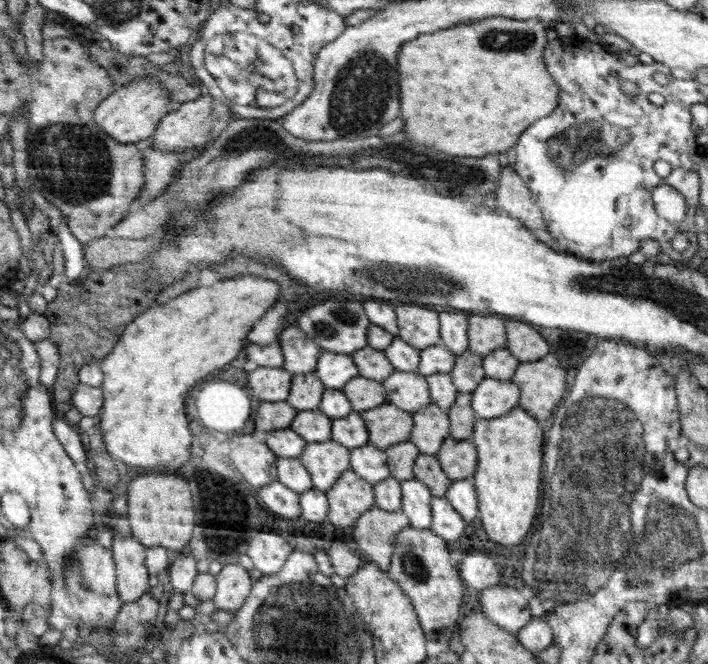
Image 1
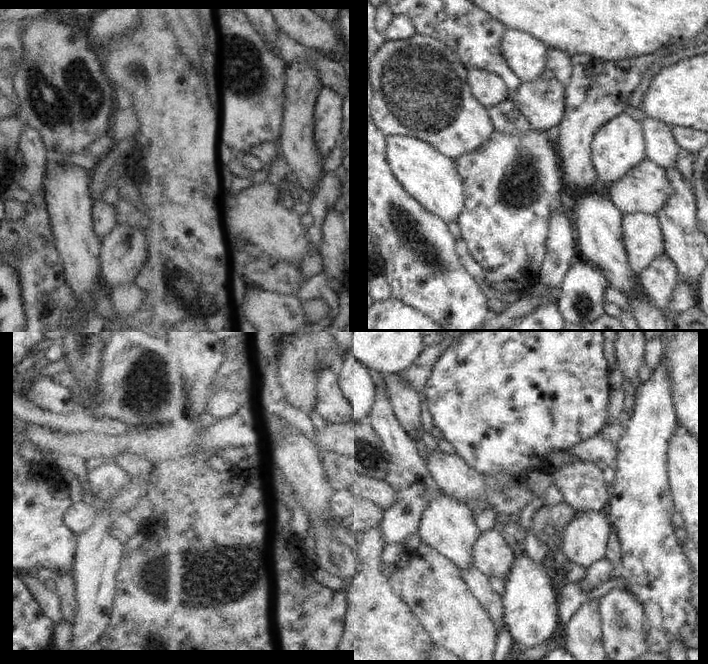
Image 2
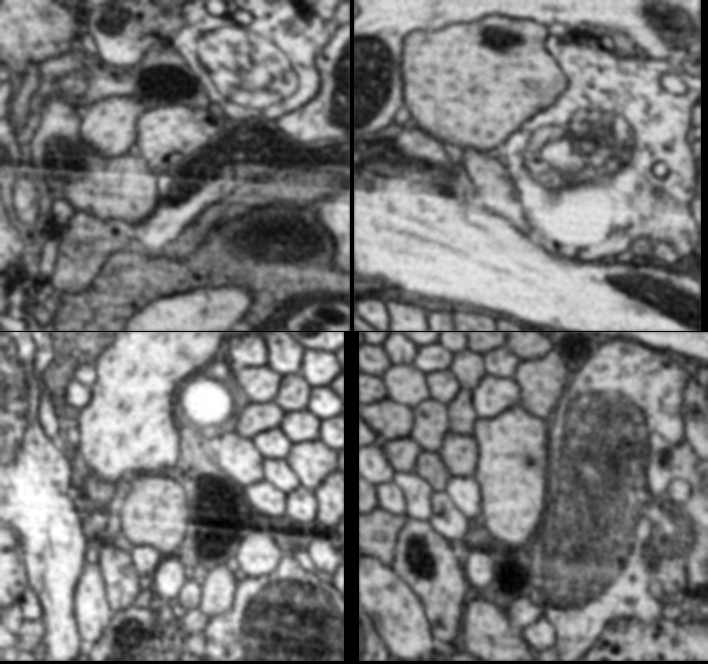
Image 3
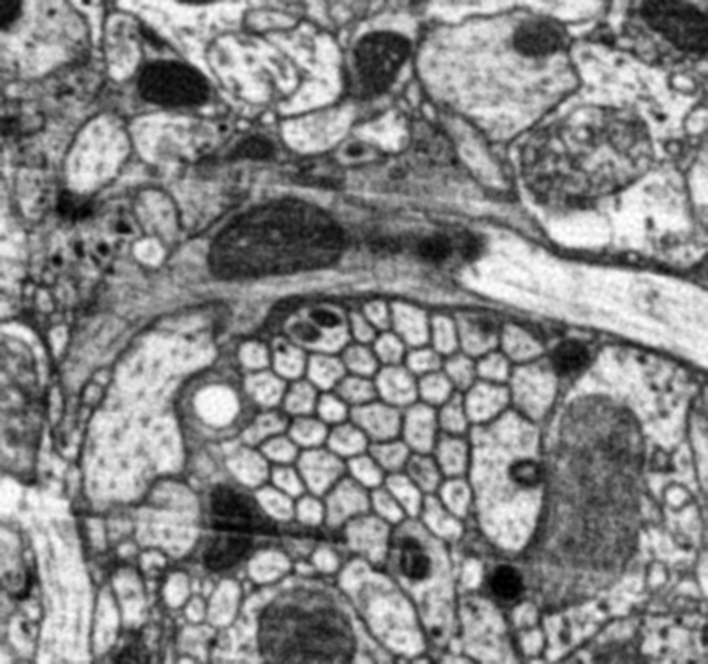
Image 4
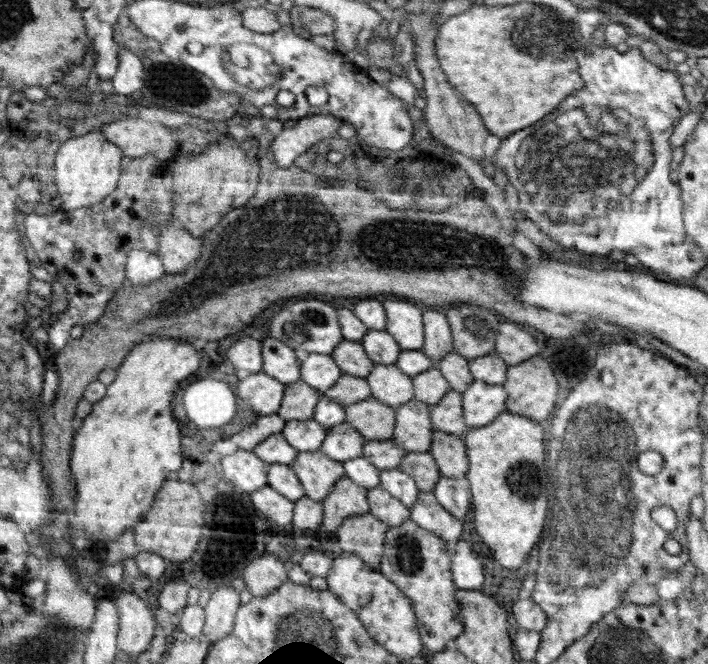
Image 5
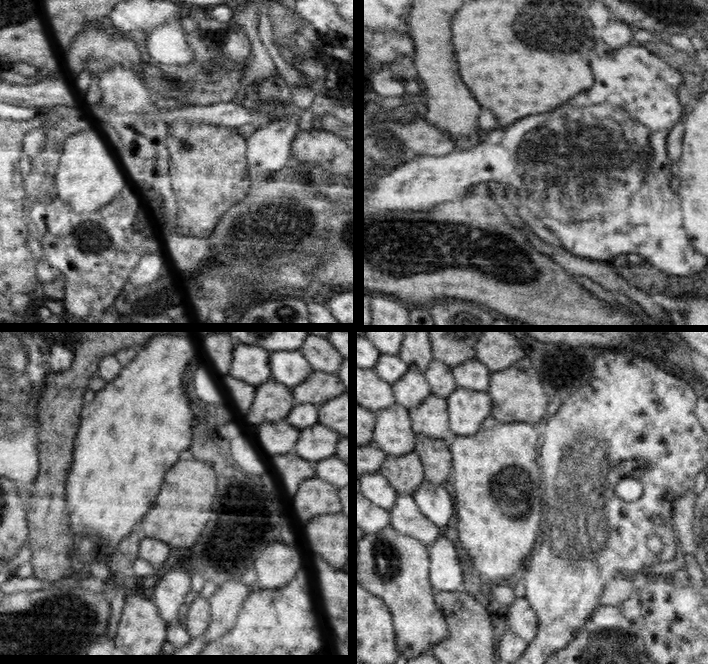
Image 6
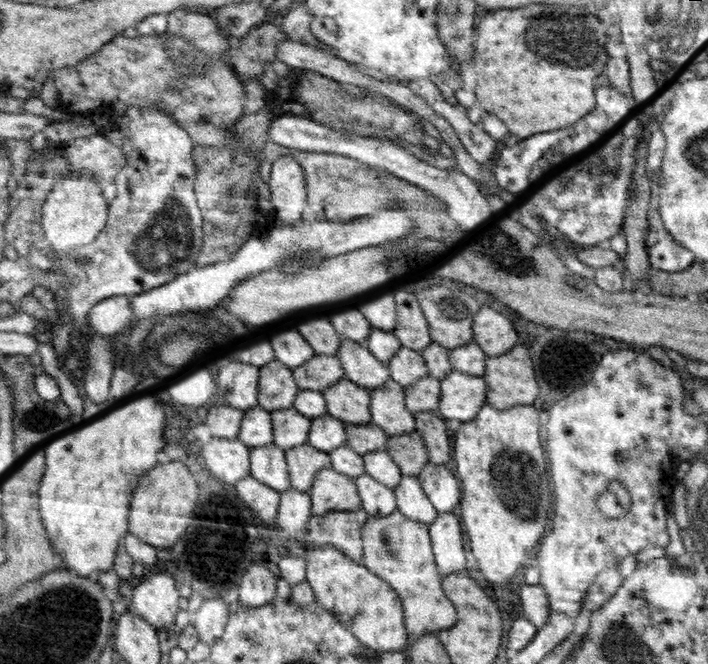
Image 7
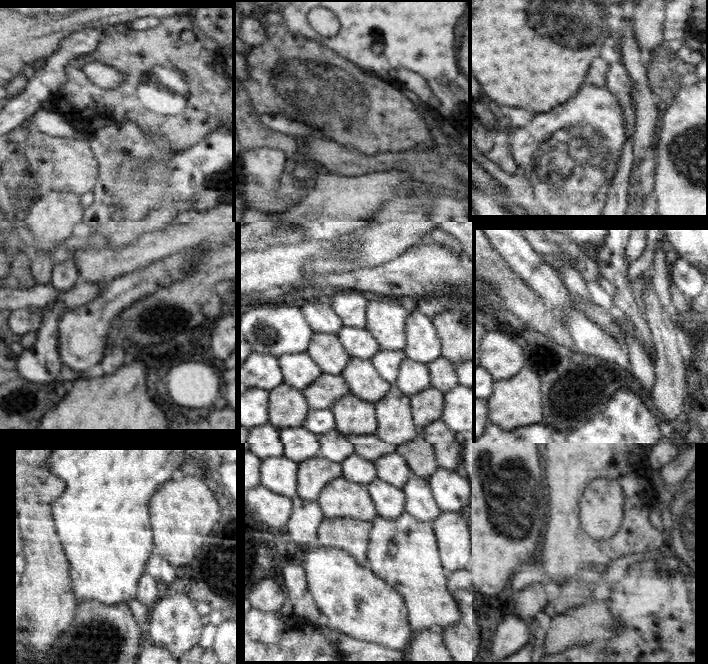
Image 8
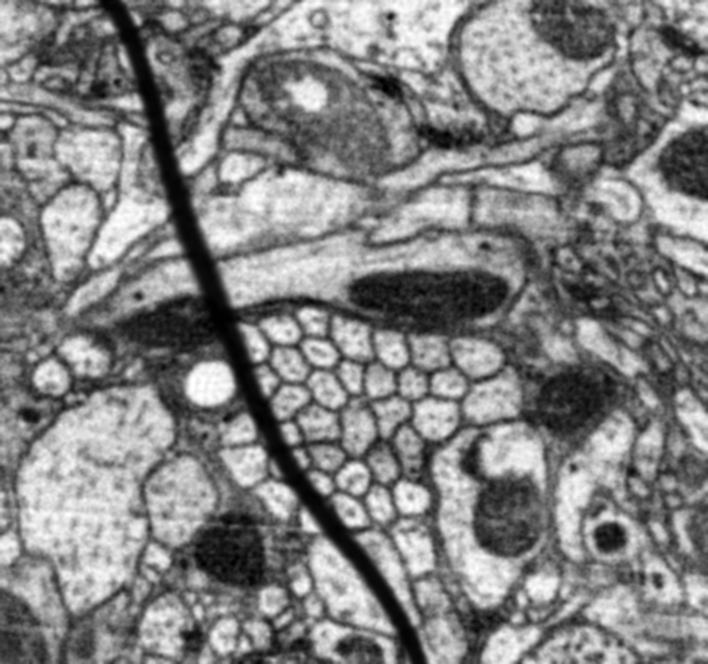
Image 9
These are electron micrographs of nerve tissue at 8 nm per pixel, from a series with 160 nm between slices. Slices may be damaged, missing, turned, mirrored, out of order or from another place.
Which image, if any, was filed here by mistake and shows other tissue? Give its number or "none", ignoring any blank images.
2

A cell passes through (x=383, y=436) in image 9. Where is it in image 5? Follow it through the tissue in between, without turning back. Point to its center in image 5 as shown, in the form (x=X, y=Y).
(x=447, y=417)

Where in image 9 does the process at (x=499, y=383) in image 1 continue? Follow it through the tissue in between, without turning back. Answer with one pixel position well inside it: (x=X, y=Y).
(x=437, y=420)

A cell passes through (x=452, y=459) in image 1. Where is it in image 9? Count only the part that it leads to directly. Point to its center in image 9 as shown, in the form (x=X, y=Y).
(x=409, y=446)

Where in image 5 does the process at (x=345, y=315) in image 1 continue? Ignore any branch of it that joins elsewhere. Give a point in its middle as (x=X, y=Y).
(x=310, y=325)

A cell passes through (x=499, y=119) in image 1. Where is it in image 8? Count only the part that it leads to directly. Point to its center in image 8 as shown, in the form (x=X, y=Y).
(x=528, y=47)

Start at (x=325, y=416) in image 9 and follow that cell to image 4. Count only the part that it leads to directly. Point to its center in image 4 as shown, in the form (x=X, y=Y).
(x=382, y=423)

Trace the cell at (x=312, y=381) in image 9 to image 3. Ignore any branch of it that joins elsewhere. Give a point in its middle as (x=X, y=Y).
(x=407, y=385)

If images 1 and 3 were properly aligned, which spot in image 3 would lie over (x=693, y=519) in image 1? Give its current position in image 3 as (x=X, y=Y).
(x=697, y=516)

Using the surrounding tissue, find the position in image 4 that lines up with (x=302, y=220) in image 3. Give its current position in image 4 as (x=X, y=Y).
(x=306, y=221)

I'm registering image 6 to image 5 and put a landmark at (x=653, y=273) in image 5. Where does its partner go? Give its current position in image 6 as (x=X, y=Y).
(x=658, y=267)

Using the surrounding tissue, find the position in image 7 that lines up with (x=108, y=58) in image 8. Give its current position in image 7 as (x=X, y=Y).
(x=118, y=59)

